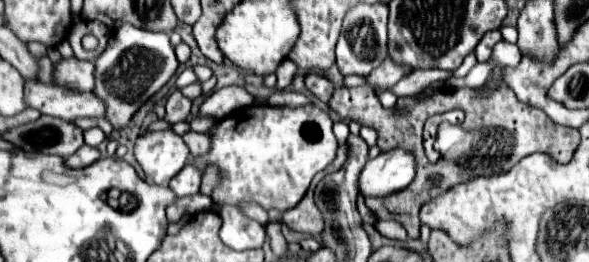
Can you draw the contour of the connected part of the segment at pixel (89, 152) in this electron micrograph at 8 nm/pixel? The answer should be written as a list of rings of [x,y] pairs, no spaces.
[[[82,145],[74,155],[70,155],[66,159],[68,165],[72,165],[72,169],[82,169],[82,167],[88,167],[92,165],[94,161],[100,159],[100,151],[96,147],[90,147],[90,145]]]

